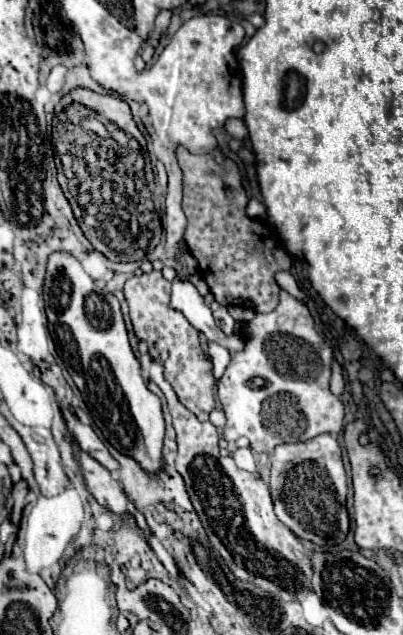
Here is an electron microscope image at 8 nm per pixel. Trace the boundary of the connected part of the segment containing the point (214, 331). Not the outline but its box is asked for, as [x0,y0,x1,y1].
[171,280,245,352]

